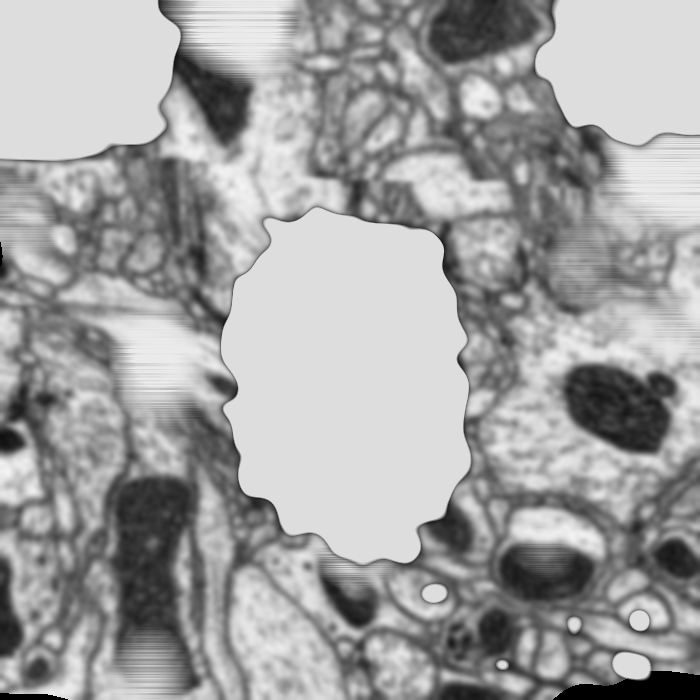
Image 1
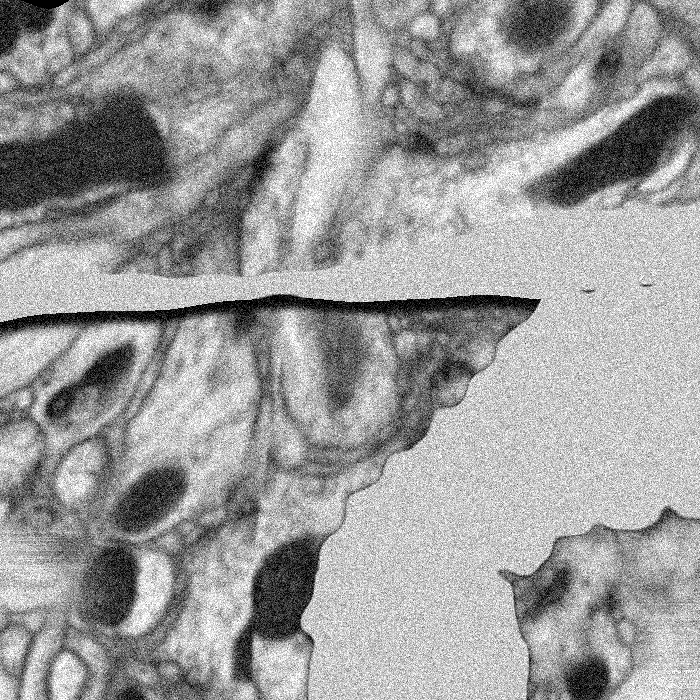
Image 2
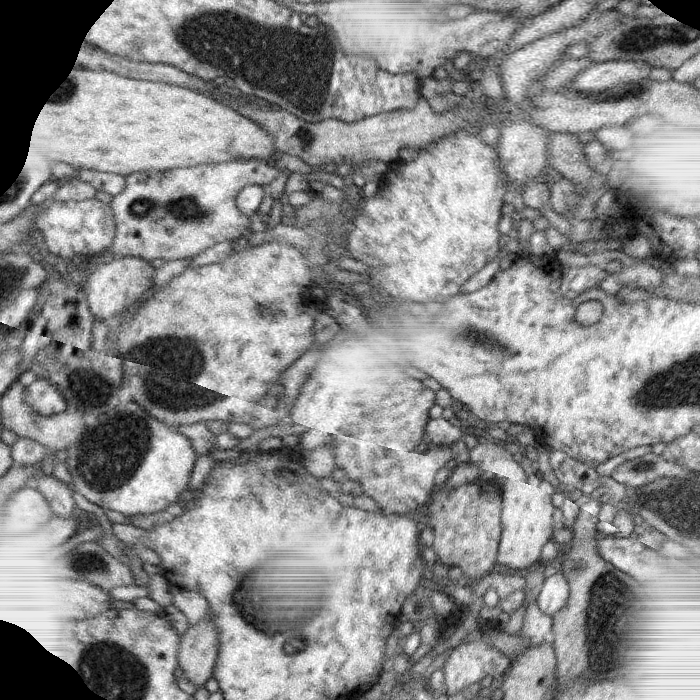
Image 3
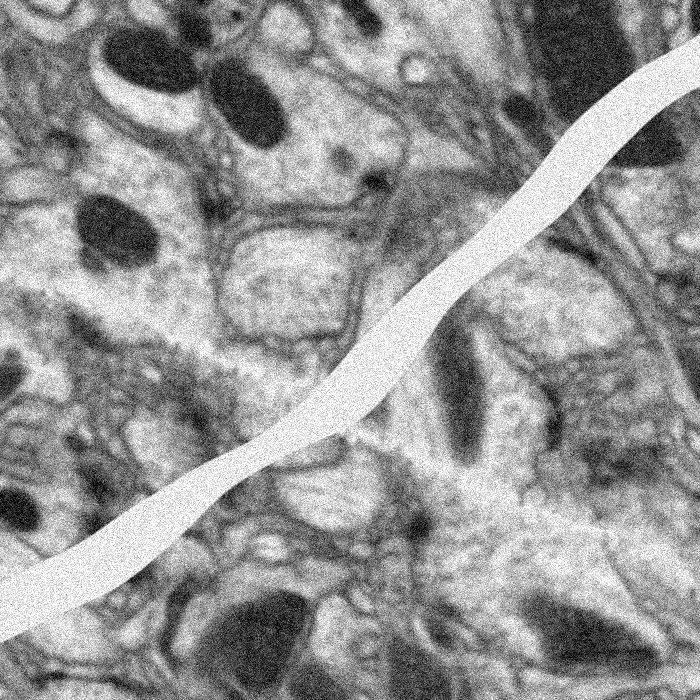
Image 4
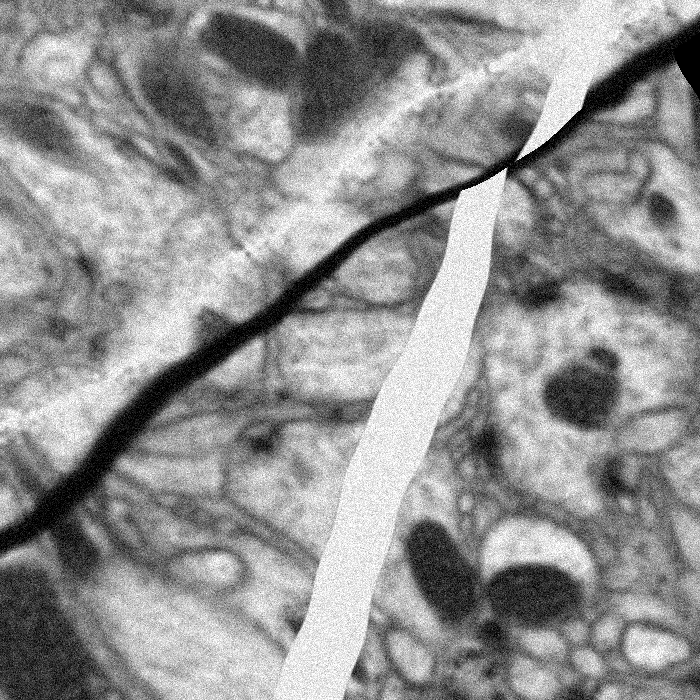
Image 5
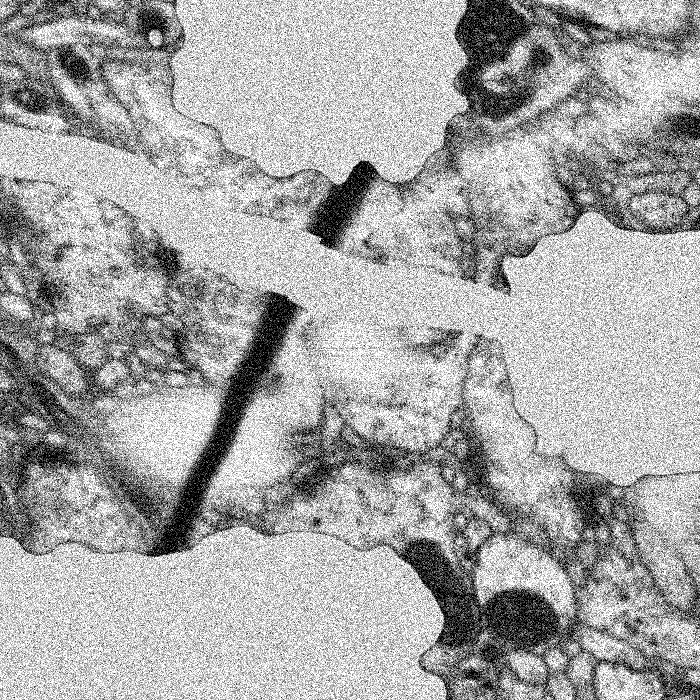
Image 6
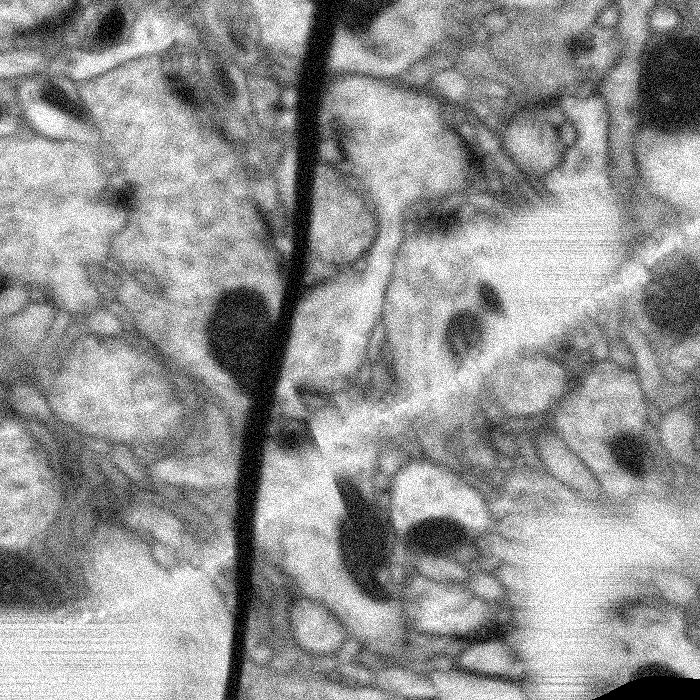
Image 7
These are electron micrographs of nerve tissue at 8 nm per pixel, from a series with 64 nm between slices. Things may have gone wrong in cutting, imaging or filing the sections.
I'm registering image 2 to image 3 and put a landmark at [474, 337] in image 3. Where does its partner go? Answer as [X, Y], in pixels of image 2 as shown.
[374, 234]

